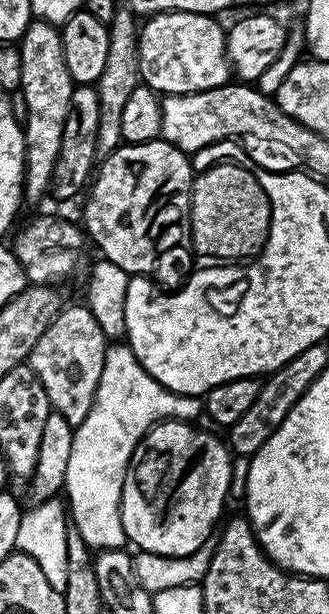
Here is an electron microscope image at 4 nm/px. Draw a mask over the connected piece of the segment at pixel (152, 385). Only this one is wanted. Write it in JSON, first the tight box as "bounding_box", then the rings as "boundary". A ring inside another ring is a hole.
{"bounding_box":[16,342,202,590],"boundary":[[[113,342],[106,349],[102,365],[102,377],[94,393],[94,405],[86,413],[86,421],[72,432],[74,445],[70,445],[70,462],[66,465],[66,481],[63,494],[68,495],[68,507],[72,517],[64,508],[63,498],[53,497],[35,502],[32,508],[20,516],[16,551],[26,557],[34,557],[42,568],[46,581],[54,589],[66,590],[67,579],[67,527],[71,523],[82,535],[82,540],[91,549],[123,548],[126,540],[122,529],[120,502],[122,485],[134,449],[146,437],[151,427],[170,419],[196,421],[201,418],[202,403],[197,396],[179,395],[166,385],[154,381],[146,369],[134,357],[127,342]]]}

